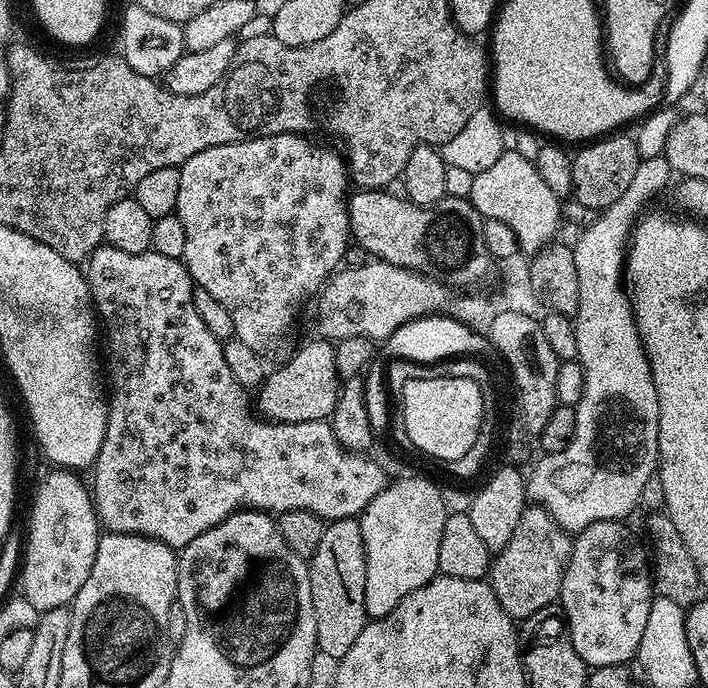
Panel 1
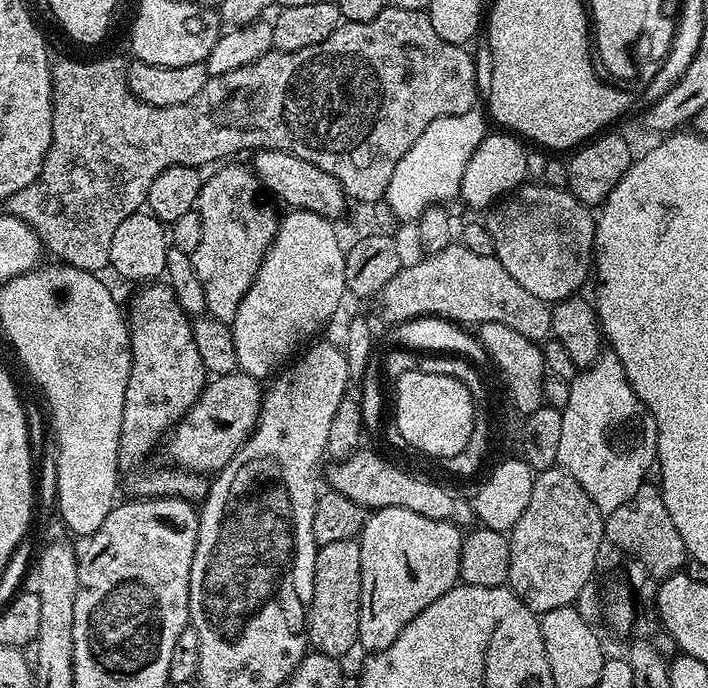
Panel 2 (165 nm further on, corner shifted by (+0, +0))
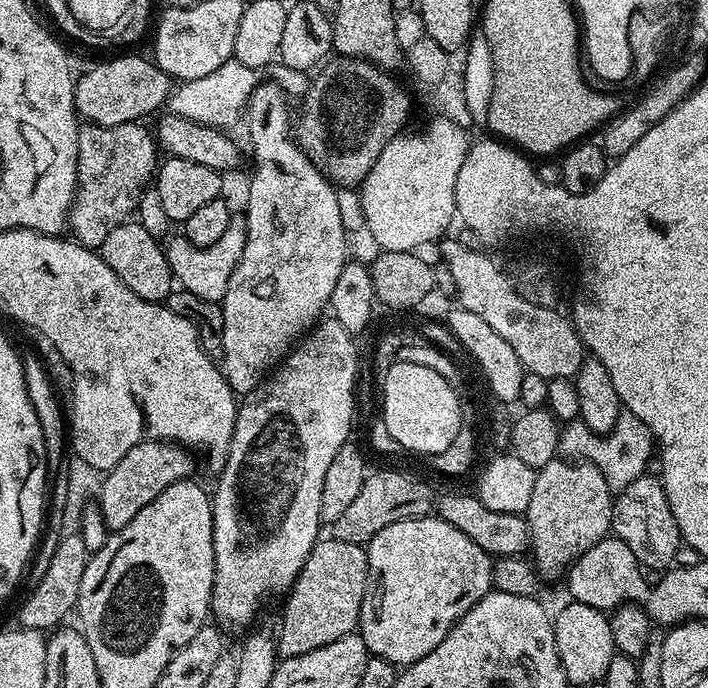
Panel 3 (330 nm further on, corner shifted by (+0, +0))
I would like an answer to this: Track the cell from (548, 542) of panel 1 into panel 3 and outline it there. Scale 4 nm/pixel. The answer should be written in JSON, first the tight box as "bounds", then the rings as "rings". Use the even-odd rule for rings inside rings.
{"bounds":[526,458,614,579],"rings":[[[557,458],[538,469],[526,519],[530,556],[541,577],[561,579],[578,557],[612,532],[613,501],[614,493],[606,486],[602,470],[592,464]]]}

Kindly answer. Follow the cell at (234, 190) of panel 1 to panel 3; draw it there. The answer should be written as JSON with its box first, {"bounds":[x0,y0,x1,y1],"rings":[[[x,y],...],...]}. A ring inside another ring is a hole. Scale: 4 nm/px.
{"bounds":[166,214,247,301],"rings":[[[236,214],[233,215],[230,226],[226,226],[226,234],[222,234],[222,238],[214,242],[214,246],[199,248],[190,243],[183,234],[176,234],[176,237],[173,235],[167,241],[169,244],[166,244],[166,251],[175,283],[185,292],[198,294],[198,298],[223,301],[226,290],[230,286],[230,278],[242,259],[242,250],[246,250],[247,233],[247,219],[243,215]]]}

